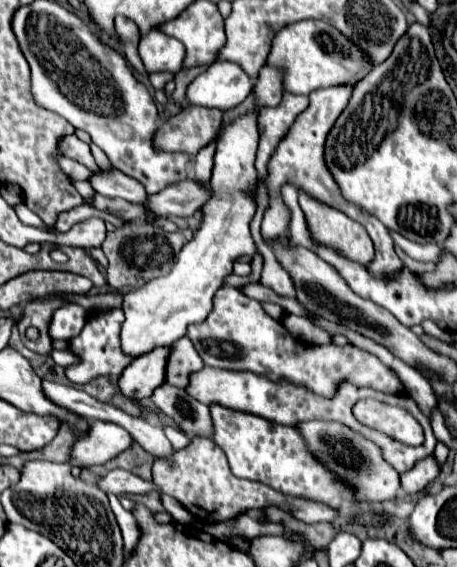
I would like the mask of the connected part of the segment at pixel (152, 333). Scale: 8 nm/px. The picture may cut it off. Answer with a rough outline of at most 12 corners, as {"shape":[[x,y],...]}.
{"shape":[[256,109],[222,129],[212,199],[174,269],[124,295],[122,353],[170,347],[202,323],[240,255],[258,253]]}

